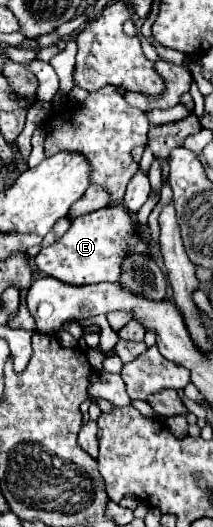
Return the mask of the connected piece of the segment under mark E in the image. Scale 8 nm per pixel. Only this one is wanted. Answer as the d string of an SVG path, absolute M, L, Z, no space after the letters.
M106 206L76 218L62 238L58 238L52 246L40 250L34 262L40 272L68 284L118 282L120 262L130 252L148 254L148 244L140 238L136 222L124 206Z

